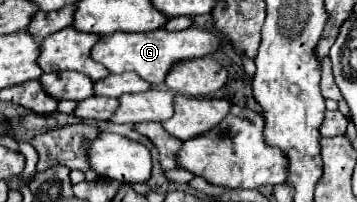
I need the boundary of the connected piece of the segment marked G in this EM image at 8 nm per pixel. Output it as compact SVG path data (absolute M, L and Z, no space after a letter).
M197 26L181 30L181 32L169 32L169 30L159 28L153 32L135 32L135 34L129 34L129 32L105 34L93 46L91 58L95 62L101 62L111 74L121 74L121 72L131 70L131 72L137 72L149 84L157 86L157 84L163 84L173 62L203 58L203 56L213 54L217 48L219 48L219 36L215 32L209 32Z

